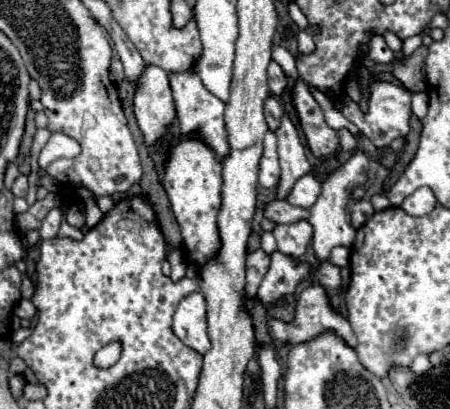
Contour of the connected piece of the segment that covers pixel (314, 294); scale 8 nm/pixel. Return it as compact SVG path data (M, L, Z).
M315 285L315 287L307 287L301 295L299 295L299 301L297 301L297 313L295 313L295 321L293 323L283 323L283 321L277 321L277 319L269 319L267 321L267 329L269 329L269 335L275 339L275 341L281 341L281 343L293 343L293 345L299 345L299 343L307 343L315 337L319 337L321 333L327 333L327 331L333 331L337 337L341 337L349 347L357 347L357 337L349 325L349 321L343 317L343 315L335 315L335 311L331 311L331 307L327 307L327 295L323 295L323 287L321 285Z

